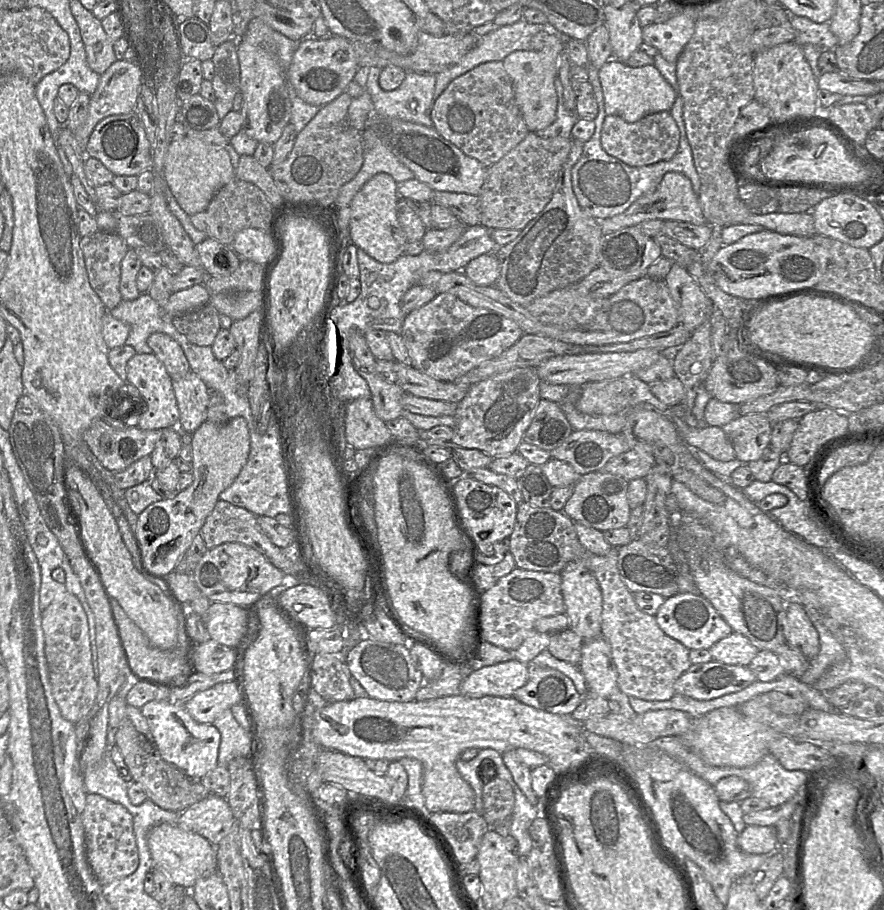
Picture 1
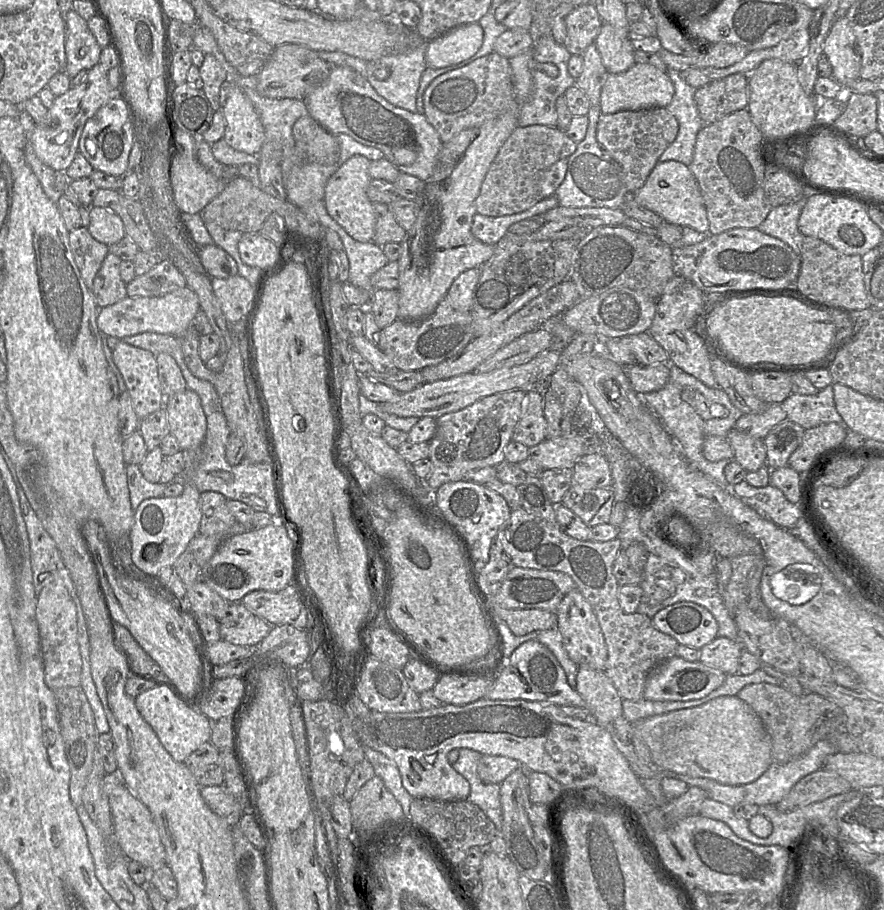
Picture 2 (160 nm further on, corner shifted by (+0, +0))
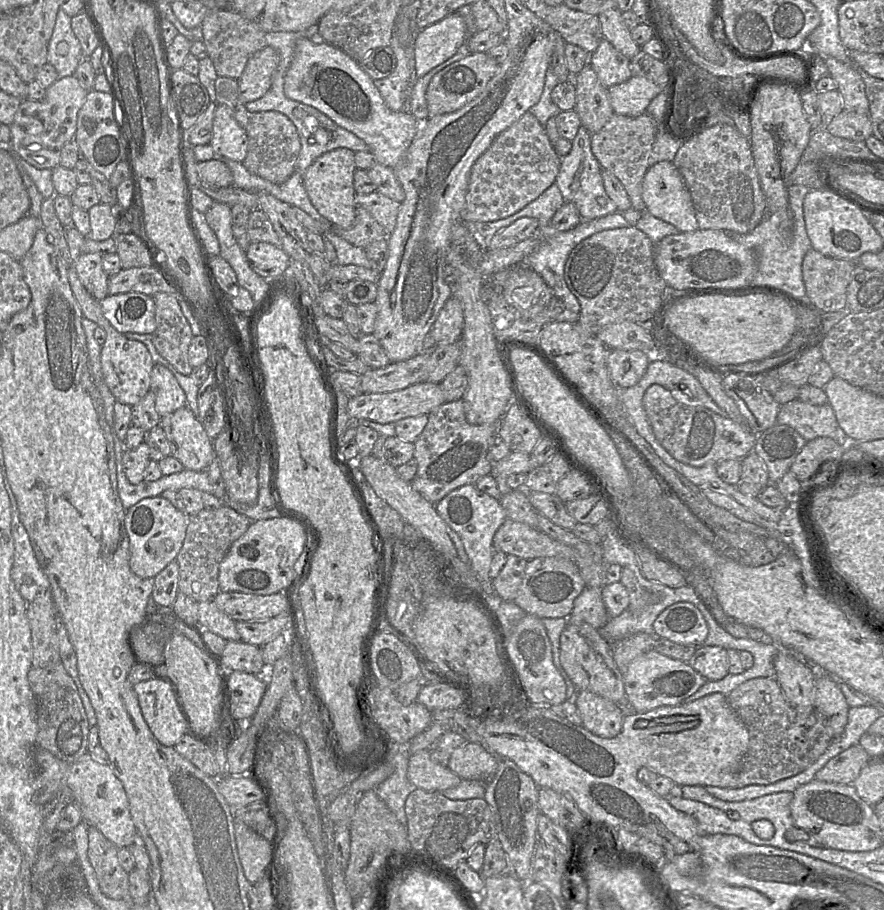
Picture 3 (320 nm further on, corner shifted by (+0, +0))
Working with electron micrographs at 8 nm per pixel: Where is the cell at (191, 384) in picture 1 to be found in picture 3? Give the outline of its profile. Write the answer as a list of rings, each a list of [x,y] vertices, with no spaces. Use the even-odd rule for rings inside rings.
[[[187,405],[163,416],[160,425],[171,444],[172,456],[178,459],[185,469],[203,471],[215,460],[213,440],[208,437],[203,425]]]

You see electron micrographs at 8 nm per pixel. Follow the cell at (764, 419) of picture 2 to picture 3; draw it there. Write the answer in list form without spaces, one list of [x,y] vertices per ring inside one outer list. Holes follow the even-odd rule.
[[[658,384],[646,390],[643,407],[658,442],[673,458],[684,464],[699,467],[727,459],[741,460],[754,450],[758,434],[703,406],[682,404]]]

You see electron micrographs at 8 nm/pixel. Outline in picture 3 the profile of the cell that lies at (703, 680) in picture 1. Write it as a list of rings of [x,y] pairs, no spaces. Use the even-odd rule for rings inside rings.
[[[654,649],[636,657],[623,674],[627,701],[636,713],[646,713],[661,706],[677,706],[706,682],[707,679],[687,662],[669,658]]]

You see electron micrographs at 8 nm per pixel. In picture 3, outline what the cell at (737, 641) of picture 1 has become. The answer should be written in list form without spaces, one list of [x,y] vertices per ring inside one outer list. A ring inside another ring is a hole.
[[[700,646],[687,662],[707,681],[723,679],[728,672],[727,649],[720,646]]]

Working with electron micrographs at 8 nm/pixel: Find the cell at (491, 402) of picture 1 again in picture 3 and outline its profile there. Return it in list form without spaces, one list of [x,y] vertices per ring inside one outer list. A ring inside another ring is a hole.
[[[462,399],[445,402],[428,415],[428,423],[420,436],[414,442],[414,458],[418,469],[410,482],[412,487],[426,500],[435,504],[445,497],[449,492],[467,484],[475,484],[477,480],[485,475],[491,474],[493,463],[488,460],[489,446],[497,435],[499,422],[493,424],[472,425],[465,417]]]

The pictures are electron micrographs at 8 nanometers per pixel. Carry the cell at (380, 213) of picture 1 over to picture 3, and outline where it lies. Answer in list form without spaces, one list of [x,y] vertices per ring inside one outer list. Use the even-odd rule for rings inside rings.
[[[338,148],[318,157],[302,174],[304,187],[309,199],[319,214],[332,226],[349,229],[355,221],[355,196],[353,185],[355,152],[347,148]]]

